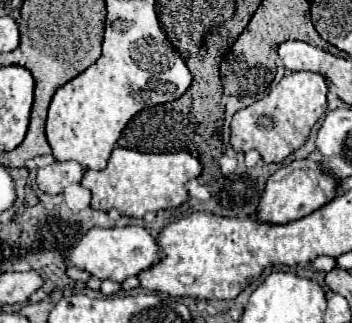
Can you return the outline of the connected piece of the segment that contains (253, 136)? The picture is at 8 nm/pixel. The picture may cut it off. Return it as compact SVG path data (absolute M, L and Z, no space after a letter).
M311 71L287 73L269 95L233 115L231 147L237 153L247 153L255 149L259 151L265 163L281 163L285 157L289 157L305 143L311 127L321 119L321 115L325 115L327 111L325 93L327 83L319 73Z

